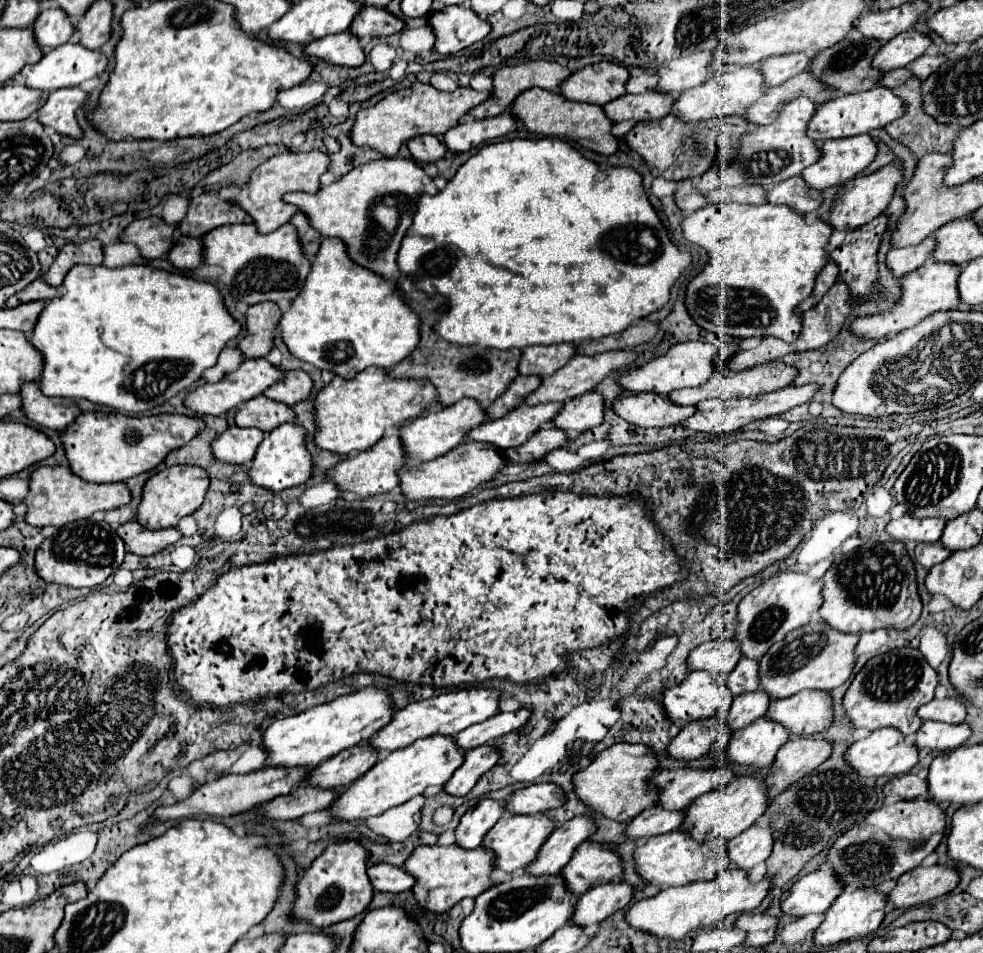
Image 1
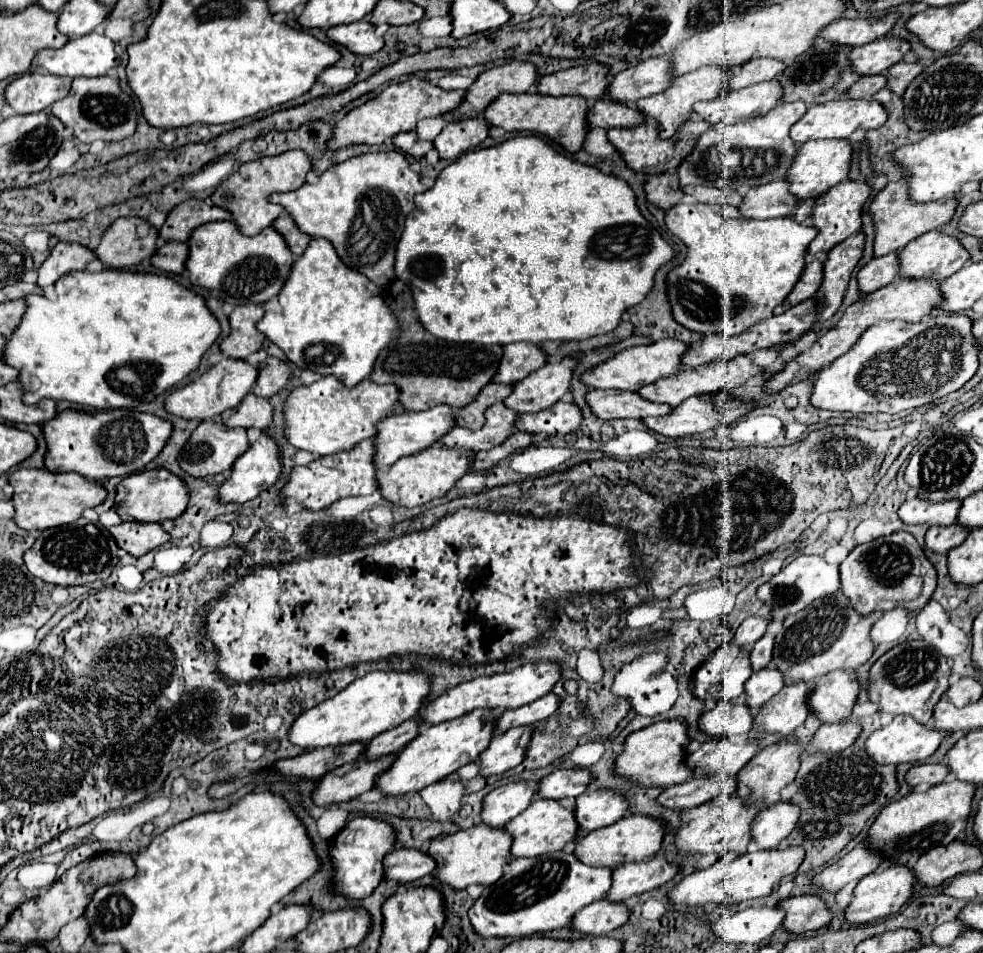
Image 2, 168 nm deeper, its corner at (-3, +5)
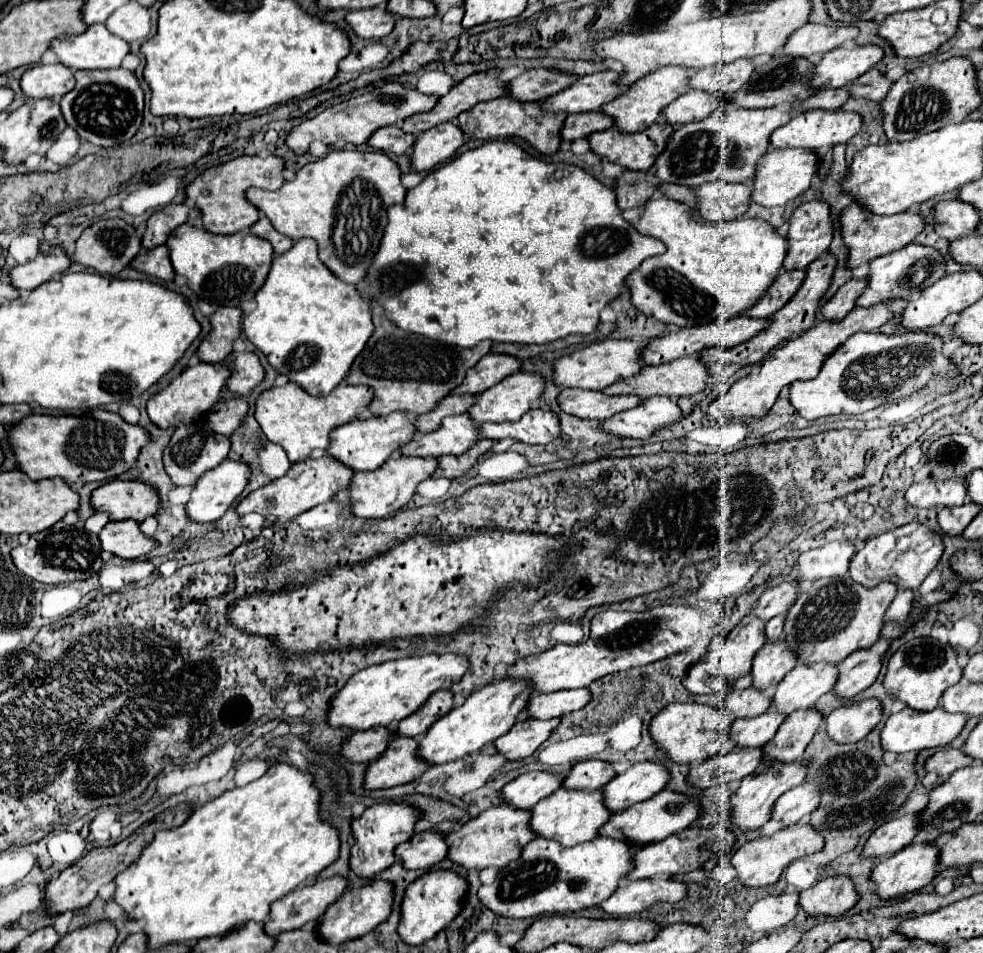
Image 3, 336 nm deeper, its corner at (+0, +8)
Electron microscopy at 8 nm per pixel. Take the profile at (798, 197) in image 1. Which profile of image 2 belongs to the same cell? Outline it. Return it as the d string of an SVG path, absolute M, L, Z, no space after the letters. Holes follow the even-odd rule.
M774 180L764 186L756 186L744 194L740 206L742 216L746 218L778 218L788 216L798 208L798 198L790 194L790 186L784 180Z

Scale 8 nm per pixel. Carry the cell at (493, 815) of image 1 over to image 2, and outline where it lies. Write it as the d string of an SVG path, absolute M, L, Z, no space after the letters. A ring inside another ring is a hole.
M510 782L484 796L480 818L490 828L504 828L514 816L528 808L536 794L534 782Z

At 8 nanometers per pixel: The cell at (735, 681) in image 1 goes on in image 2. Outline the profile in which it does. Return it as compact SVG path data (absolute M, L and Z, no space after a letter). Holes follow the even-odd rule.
M762 636L750 650L750 666L754 672L758 670L764 670L772 658L772 638L770 636Z

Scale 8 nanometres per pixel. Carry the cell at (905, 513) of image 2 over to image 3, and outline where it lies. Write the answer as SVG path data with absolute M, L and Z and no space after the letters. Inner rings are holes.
M925 479L919 483L913 483L905 499L913 507L957 507L965 503L967 499L967 487L965 479L947 479L943 483L935 483L935 479Z

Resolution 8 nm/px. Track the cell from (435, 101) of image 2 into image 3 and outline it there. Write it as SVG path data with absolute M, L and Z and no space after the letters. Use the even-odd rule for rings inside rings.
M385 83L383 87L377 87L377 89L373 89L373 91L365 93L365 95L353 97L349 101L337 103L337 105L325 109L323 113L319 113L317 117L299 123L297 127L291 129L285 143L295 155L303 155L309 149L311 141L323 141L325 145L333 145L337 141L361 145L361 143L367 143L371 133L377 131L379 127L395 125L395 123L401 123L405 117L411 117L415 113L423 113L423 111L433 109L437 99L439 97L423 95L417 89L407 91L407 89L403 89L401 83Z

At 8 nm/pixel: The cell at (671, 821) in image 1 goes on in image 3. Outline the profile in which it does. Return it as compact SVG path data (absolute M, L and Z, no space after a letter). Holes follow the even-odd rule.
M735 749L727 755L713 755L705 763L691 767L689 783L695 789L715 787L727 781L743 779L759 769L759 759L763 759L763 749Z

